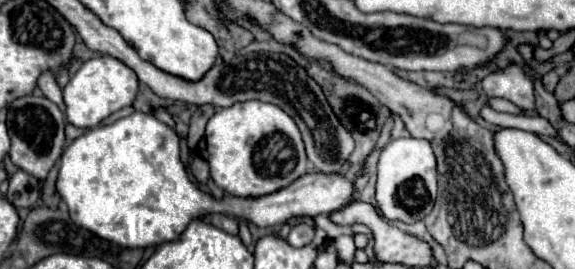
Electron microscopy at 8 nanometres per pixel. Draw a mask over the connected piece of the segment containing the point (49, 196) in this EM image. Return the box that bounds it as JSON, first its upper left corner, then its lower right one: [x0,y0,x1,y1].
[41,168,61,208]

